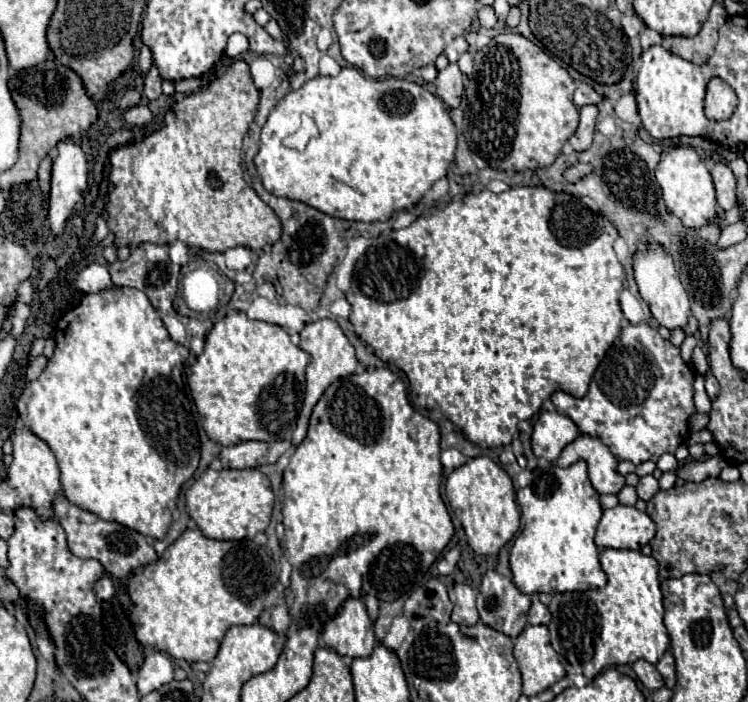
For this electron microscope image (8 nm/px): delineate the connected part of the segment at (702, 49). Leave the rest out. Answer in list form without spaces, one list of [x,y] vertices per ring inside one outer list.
[[[715,3],[707,21],[695,37],[663,37],[663,47],[669,53],[679,55],[695,65],[703,65],[713,55],[713,47],[717,43],[717,27],[721,27],[727,17],[729,15],[725,7],[721,3]]]

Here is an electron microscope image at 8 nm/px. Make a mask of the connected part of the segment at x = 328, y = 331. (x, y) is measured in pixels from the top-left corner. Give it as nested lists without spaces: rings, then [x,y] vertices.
[[[319,319],[313,323],[307,323],[301,329],[301,343],[299,347],[303,351],[307,351],[311,355],[311,363],[307,365],[307,393],[305,393],[305,401],[297,419],[297,429],[293,433],[293,443],[299,445],[305,435],[307,435],[307,425],[309,425],[309,415],[315,407],[315,403],[319,401],[319,397],[323,395],[323,391],[339,377],[347,377],[351,373],[355,373],[357,367],[357,357],[355,357],[355,349],[349,343],[349,339],[345,337],[345,333],[341,331],[339,323],[335,319]]]

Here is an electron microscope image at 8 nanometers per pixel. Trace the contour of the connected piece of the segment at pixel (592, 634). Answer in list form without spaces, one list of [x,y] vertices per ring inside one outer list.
[[[603,549],[601,551],[601,569],[605,569],[607,585],[597,591],[587,593],[555,593],[549,605],[553,615],[549,623],[551,645],[553,649],[571,665],[569,669],[575,673],[585,673],[585,669],[599,673],[613,665],[631,665],[637,659],[645,659],[649,663],[657,663],[669,647],[669,635],[663,625],[663,597],[659,575],[657,575],[657,561],[647,557],[639,551],[627,549]]]

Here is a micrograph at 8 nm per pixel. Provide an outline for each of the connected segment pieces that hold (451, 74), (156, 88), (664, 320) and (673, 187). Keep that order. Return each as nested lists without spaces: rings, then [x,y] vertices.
[[[449,63],[443,71],[439,71],[437,79],[435,79],[435,87],[437,87],[437,95],[449,105],[449,107],[457,107],[463,95],[463,73],[459,69],[457,63]]]
[[[151,67],[151,71],[145,77],[145,89],[143,89],[143,97],[153,101],[157,97],[161,97],[161,77],[157,73],[155,67]]]
[[[649,243],[645,253],[637,253],[635,255],[635,281],[639,285],[639,295],[641,299],[649,305],[653,319],[667,327],[669,331],[673,329],[685,329],[687,327],[687,319],[689,319],[689,297],[679,281],[677,269],[673,265],[673,259],[663,251],[663,247],[659,247],[657,243]]]
[[[681,145],[681,147],[675,147],[663,153],[655,169],[655,177],[663,191],[667,209],[673,215],[677,215],[683,221],[683,225],[699,229],[715,217],[719,205],[715,199],[715,187],[713,187],[713,179],[709,173],[709,161],[703,155],[699,155],[693,147]]]

